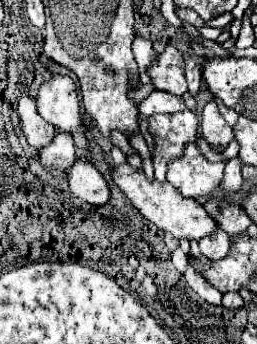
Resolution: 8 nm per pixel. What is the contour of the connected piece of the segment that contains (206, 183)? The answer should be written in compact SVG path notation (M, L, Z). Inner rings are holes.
M194 142L186 144L184 154L168 162L166 180L174 184L182 196L208 196L224 176L224 162L208 162Z

